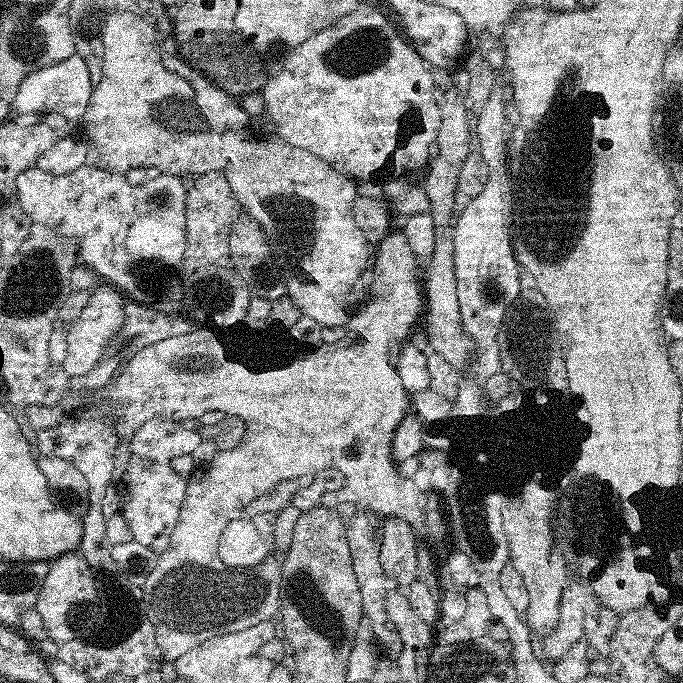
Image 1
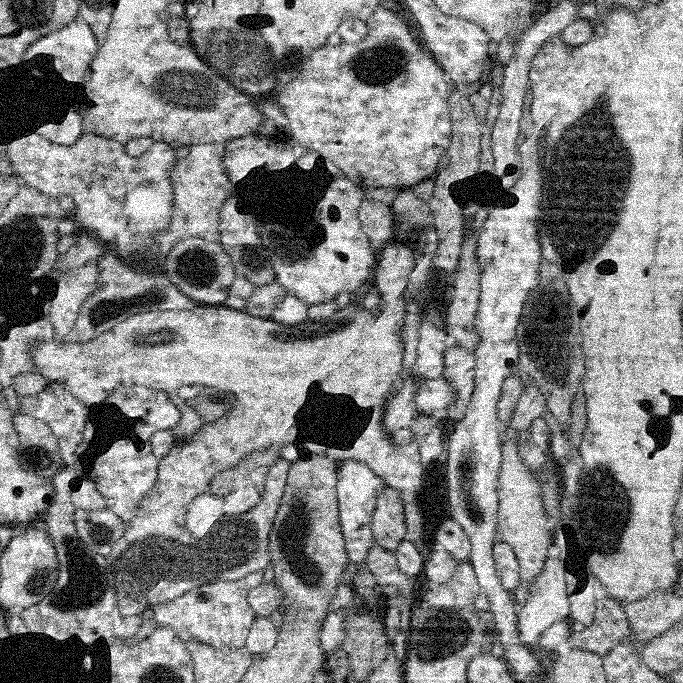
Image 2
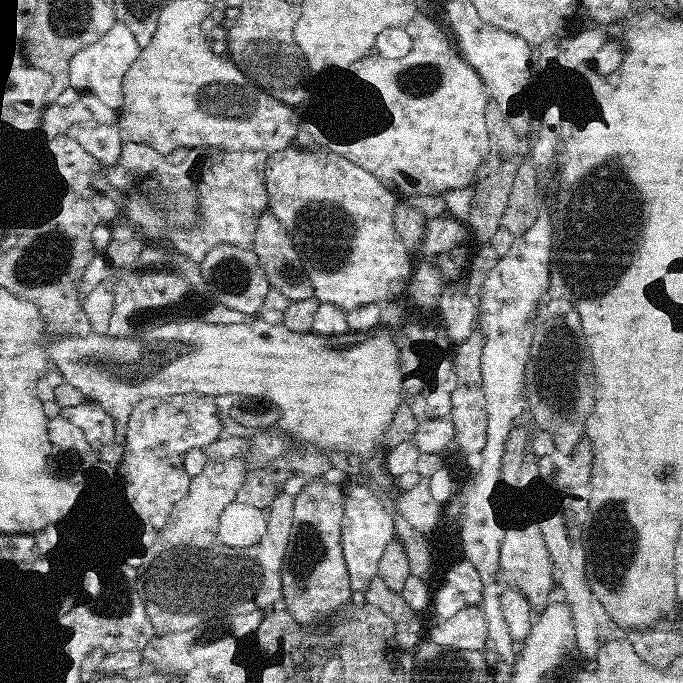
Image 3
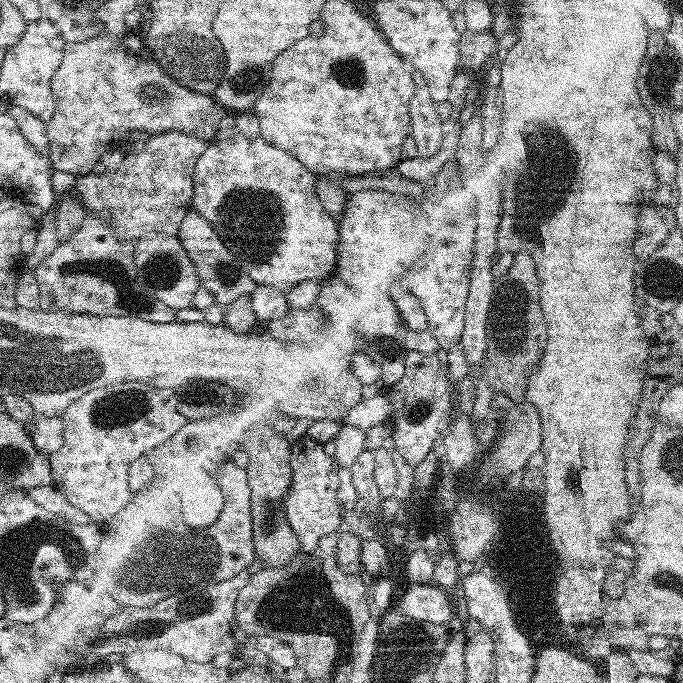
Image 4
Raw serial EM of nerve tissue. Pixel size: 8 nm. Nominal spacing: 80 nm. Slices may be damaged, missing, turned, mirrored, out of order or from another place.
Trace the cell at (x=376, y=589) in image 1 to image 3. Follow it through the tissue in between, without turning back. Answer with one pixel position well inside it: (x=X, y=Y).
(x=366, y=526)

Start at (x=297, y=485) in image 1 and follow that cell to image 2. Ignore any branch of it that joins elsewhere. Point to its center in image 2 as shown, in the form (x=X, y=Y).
(x=239, y=478)

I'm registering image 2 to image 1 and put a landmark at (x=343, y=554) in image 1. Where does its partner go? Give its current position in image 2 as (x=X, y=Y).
(x=335, y=514)

